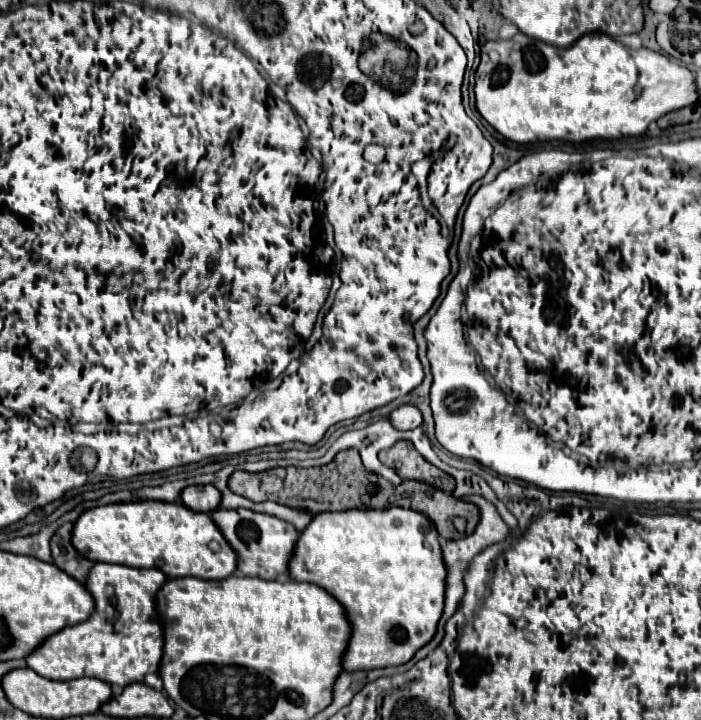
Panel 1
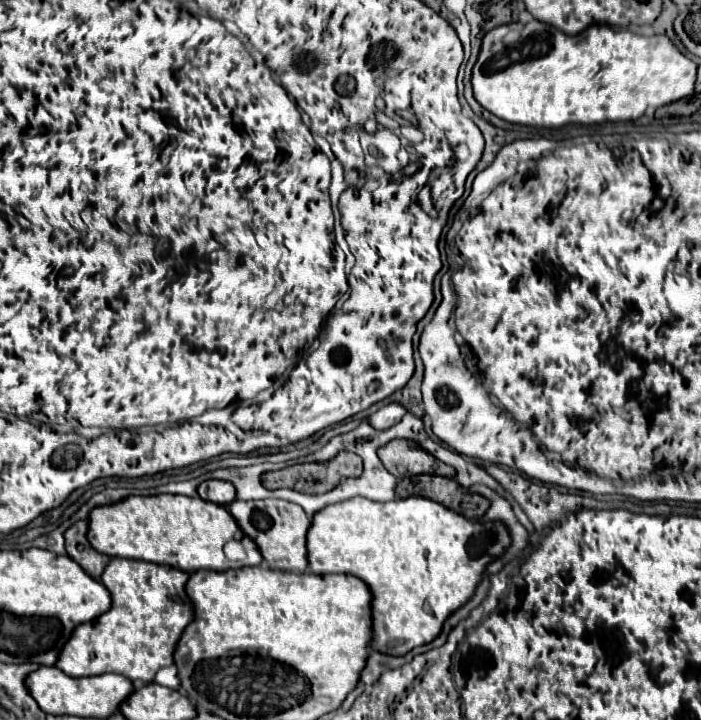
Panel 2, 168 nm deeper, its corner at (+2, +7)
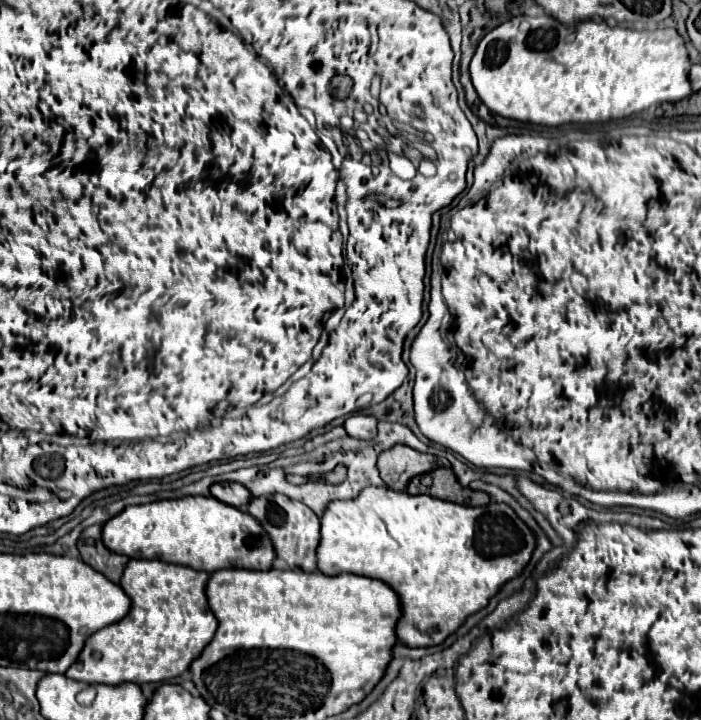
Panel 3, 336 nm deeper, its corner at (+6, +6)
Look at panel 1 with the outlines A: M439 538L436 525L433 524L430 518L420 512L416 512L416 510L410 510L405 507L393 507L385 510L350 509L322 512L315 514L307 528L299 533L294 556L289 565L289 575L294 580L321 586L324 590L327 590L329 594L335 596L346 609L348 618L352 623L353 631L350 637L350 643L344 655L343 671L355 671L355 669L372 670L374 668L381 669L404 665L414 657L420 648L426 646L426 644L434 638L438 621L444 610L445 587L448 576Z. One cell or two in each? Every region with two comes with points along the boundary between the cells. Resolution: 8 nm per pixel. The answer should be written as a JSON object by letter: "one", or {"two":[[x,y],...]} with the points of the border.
{"A":"one"}

